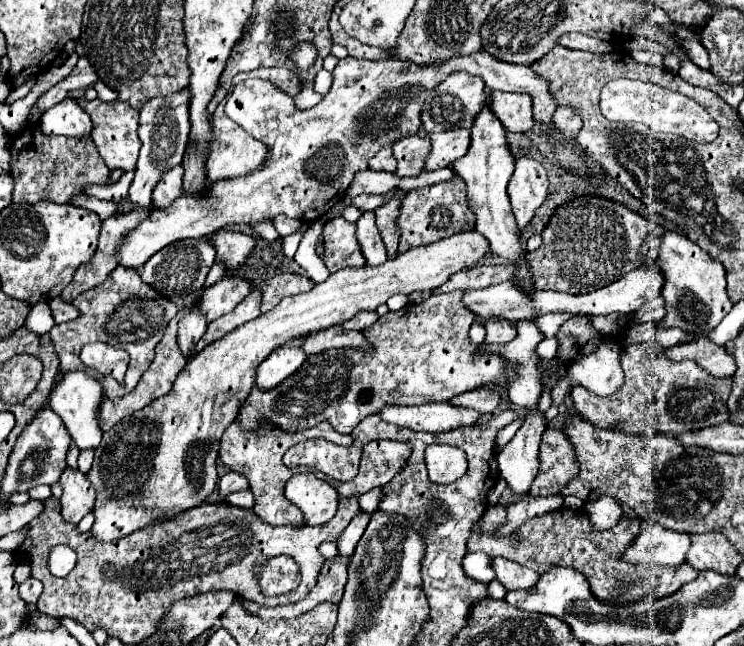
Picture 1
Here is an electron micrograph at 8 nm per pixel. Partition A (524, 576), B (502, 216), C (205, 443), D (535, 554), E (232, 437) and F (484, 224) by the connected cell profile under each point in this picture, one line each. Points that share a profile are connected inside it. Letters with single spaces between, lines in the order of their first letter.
A
B F
C
D
E

